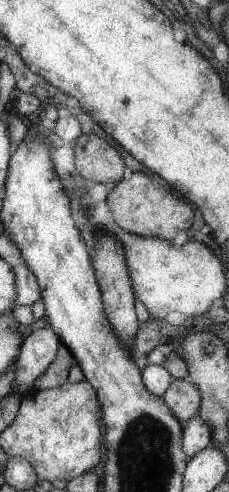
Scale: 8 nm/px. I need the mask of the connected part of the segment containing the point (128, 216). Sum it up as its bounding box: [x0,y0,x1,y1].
[106,172,195,242]

